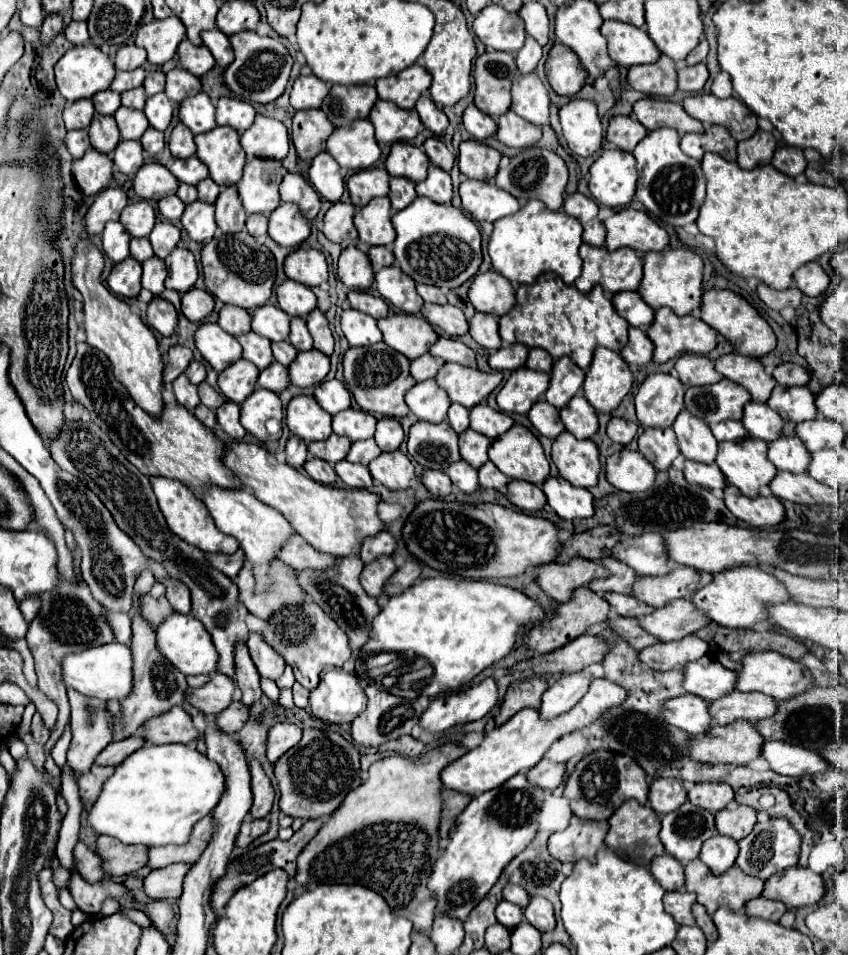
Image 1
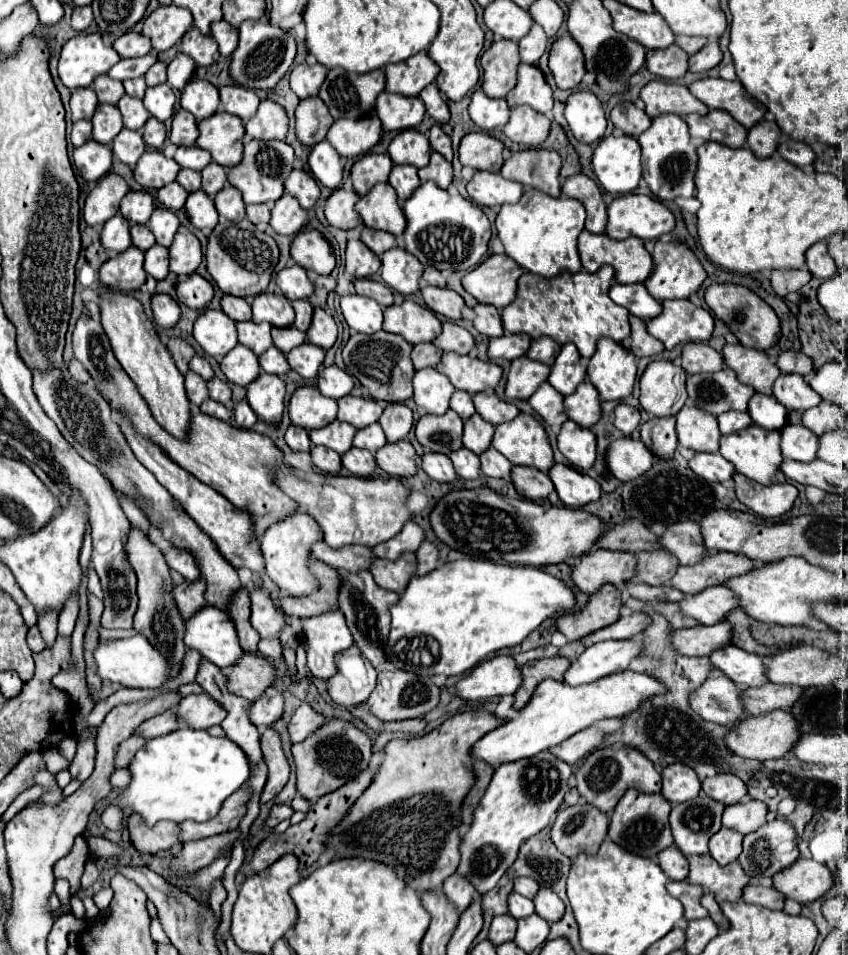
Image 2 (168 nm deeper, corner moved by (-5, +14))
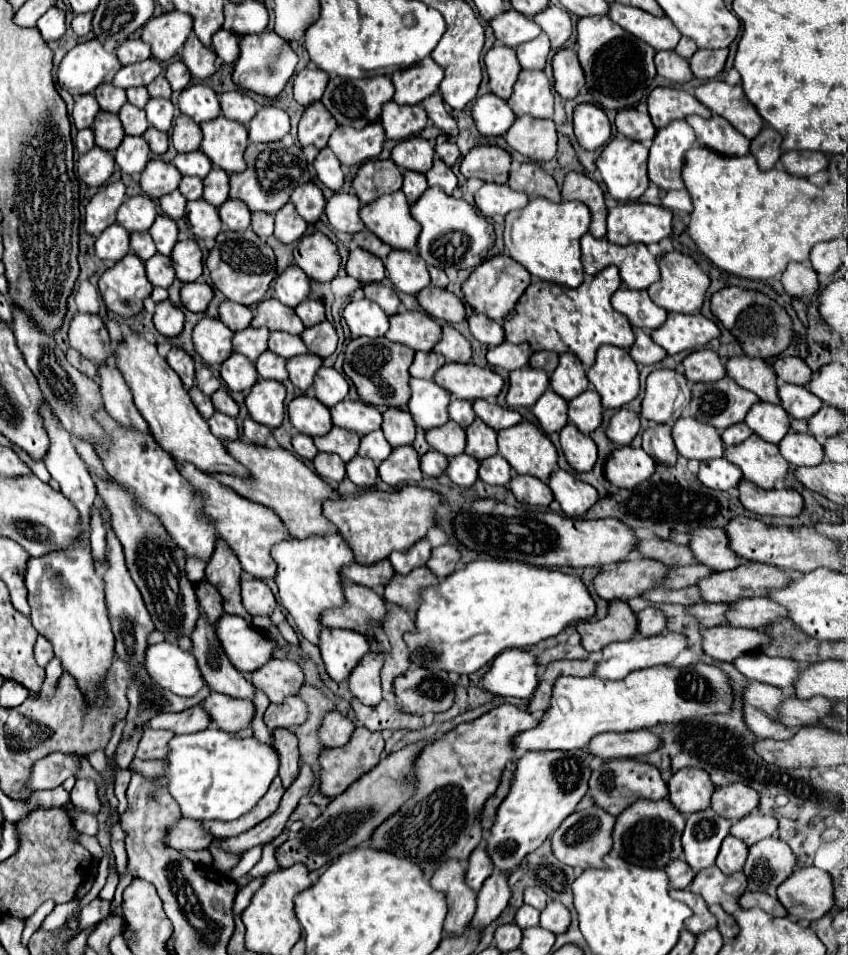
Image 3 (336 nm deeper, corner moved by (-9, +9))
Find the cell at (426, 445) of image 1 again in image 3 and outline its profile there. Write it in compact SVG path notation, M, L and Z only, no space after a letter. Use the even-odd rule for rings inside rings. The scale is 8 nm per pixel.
M449 420L447 424L439 428L431 428L425 432L425 440L429 442L431 448L445 456L457 456L465 452L465 430L457 426L457 422Z

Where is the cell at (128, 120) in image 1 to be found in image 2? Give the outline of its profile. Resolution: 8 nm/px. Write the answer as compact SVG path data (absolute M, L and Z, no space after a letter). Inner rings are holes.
M123 95L117 103L121 115L123 115L123 125L127 129L141 129L145 125L145 121L149 119L149 111L145 109L143 101L137 97L129 97Z

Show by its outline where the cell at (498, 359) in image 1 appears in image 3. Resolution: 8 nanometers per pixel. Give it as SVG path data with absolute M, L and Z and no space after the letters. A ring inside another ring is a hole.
M503 342L495 348L489 348L487 352L487 362L491 366L499 366L499 368L505 368L505 370L517 370L517 368L523 368L529 364L529 358L531 358L533 350L531 346L525 342L525 344L509 344L509 342Z

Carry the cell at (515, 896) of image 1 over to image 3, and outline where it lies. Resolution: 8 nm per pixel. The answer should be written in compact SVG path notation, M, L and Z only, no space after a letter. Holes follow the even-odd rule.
M537 886L525 888L525 904L535 906L537 910L543 910L545 904L547 904L547 894L541 888L537 888Z

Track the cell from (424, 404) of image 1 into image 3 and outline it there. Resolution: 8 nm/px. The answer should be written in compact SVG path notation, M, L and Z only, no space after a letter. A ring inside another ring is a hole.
M411 378L411 400L409 400L409 412L417 426L423 430L437 428L449 420L447 408L451 402L449 390L439 386L433 380L421 380Z

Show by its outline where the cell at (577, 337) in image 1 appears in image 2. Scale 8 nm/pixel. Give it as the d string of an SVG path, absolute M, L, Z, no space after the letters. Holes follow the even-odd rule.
M603 265L595 273L561 273L553 279L543 279L533 273L523 273L519 279L517 299L501 313L503 327L509 333L527 333L531 339L551 337L559 345L575 343L579 355L589 359L595 353L595 345L601 337L609 337L617 343L631 335L629 311L609 299L609 287L613 281L613 267Z

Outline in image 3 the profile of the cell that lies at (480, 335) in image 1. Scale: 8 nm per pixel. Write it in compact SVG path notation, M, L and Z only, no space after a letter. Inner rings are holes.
M473 314L469 318L469 328L471 328L471 334L481 342L481 344L487 344L487 346L497 346L505 340L505 332L503 332L503 326L491 318L487 318L485 314Z

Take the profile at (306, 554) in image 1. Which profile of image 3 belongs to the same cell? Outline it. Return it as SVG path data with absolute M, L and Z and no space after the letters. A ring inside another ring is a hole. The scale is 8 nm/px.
M379 560L379 562L371 564L371 566L351 562L351 564L341 568L341 578L343 580L351 580L351 582L367 586L367 588L383 586L393 574L395 574L395 570L393 570L389 560Z

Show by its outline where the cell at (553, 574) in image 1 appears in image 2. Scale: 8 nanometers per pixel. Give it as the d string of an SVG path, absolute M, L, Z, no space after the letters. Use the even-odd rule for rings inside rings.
M593 549L593 553L587 553L577 565L573 565L571 579L583 593L593 595L605 583L623 585L625 581L633 579L635 573L637 557L633 553Z

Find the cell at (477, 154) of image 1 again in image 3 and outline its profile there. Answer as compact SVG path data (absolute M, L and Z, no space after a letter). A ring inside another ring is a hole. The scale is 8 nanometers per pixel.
M475 146L461 162L461 174L465 178L481 178L483 182L505 184L509 178L511 156L499 146Z

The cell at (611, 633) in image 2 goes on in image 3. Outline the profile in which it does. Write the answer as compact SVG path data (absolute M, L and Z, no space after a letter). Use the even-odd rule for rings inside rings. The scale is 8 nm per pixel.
M645 608L637 614L637 632L641 636L655 636L665 632L665 616L657 608Z

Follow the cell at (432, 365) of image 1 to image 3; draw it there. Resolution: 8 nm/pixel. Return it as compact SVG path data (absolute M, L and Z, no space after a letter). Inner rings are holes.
M415 352L415 360L411 364L411 376L413 378L427 378L431 380L433 374L445 364L445 356L435 352Z

